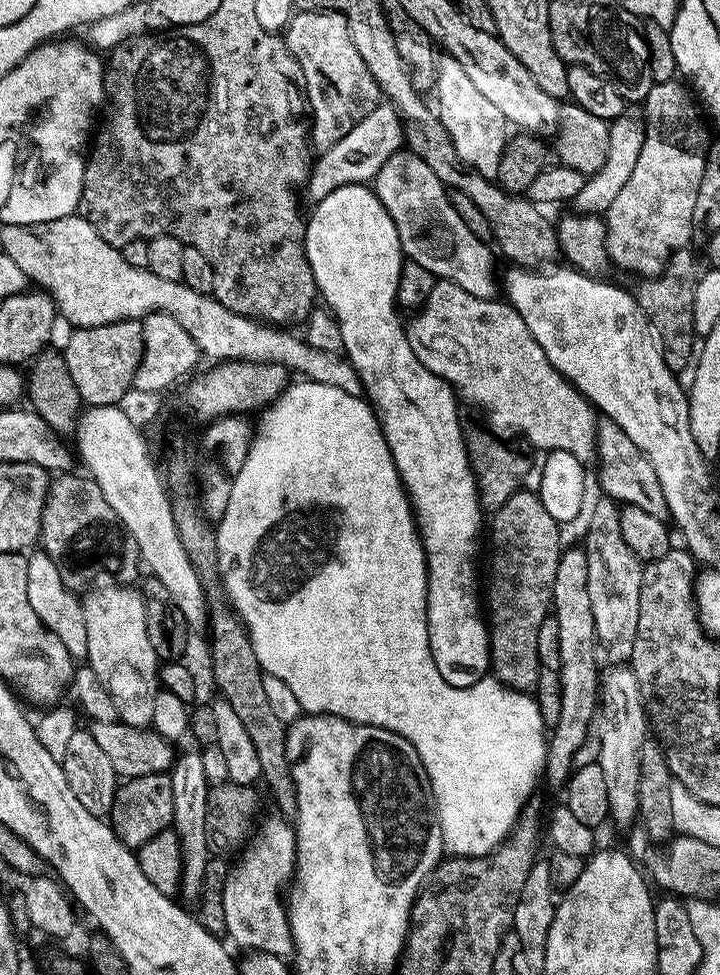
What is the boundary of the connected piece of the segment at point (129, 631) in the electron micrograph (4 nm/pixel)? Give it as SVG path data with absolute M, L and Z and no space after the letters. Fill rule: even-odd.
M115 583L83 601L88 647L86 664L98 674L102 686L106 686L118 705L119 719L131 728L147 729L152 723L158 691L158 657L147 638L147 606L139 587Z

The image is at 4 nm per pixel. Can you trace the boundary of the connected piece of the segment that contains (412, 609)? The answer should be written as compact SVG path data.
M307 378L301 379L299 382L301 384L293 383L285 391L284 395L263 413L263 416L265 415L264 421L261 422L260 428L258 424L258 431L252 437L252 444L248 448L246 458L242 462L238 474L231 477L230 483L232 485L227 489L230 494L230 502L226 506L226 514L220 517L216 528L216 563L218 565L218 576L226 593L226 599L235 608L236 615L239 616L245 628L247 628L248 636L252 639L252 649L258 658L261 669L269 676L282 678L282 682L286 682L286 686L290 686L294 698L298 698L300 707L305 713L322 716L341 716L343 720L353 720L356 724L378 726L379 728L390 730L402 738L406 738L406 742L410 742L410 746L414 746L414 750L418 750L418 758L422 758L422 766L426 766L428 771L428 777L432 783L434 798L436 799L436 812L440 815L445 849L453 857L485 856L499 848L511 836L512 830L516 826L516 820L520 816L520 809L529 800L533 799L535 792L532 791L536 788L536 779L538 781L541 779L544 770L544 753L546 751L546 725L544 719L535 703L530 702L530 696L527 691L507 686L501 687L496 682L491 682L492 684L481 682L471 684L469 688L455 688L450 686L450 682L446 682L446 678L442 678L442 674L438 674L438 666L434 666L434 658L430 654L430 638L428 637L428 567L424 561L424 543L420 541L420 533L416 530L416 518L412 511L412 503L408 501L408 494L404 491L404 483L400 481L400 475L394 466L394 458L390 454L390 446L386 442L384 431L380 429L380 421L377 420L376 413L367 399L346 394L346 390L342 390L338 386L326 386L322 382L314 382Z

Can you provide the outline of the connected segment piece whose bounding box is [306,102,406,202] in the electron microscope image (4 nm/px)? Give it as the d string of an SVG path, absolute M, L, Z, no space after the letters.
M381 103L370 114L366 114L366 118L362 118L362 122L358 122L354 130L346 134L346 138L323 149L308 177L306 196L312 202L319 202L336 188L375 181L378 170L395 152L401 151L405 144L404 126L399 112L391 103Z

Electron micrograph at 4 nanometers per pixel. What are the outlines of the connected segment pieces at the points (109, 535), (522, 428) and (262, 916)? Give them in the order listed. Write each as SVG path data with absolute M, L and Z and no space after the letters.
M88 520L88 526L80 524L72 536L68 536L64 543L64 549L68 552L47 552L52 561L58 566L66 586L73 590L80 587L88 580L91 572L96 572L104 567L108 572L117 572L119 579L124 582L131 581L131 576L136 572L136 564L141 559L139 546L135 538L117 520Z
M437 279L423 308L413 315L416 317L412 321L407 321L408 339L421 362L431 372L440 373L440 377L452 385L463 399L465 396L470 403L484 408L492 423L493 433L521 432L536 448L566 450L579 460L591 461L596 454L597 409L549 362L542 346L538 346L534 334L530 334L526 322L522 322L512 305L507 302L499 304L498 301L496 298L474 298L474 294L462 290L462 286L458 286L453 280Z
M279 819L266 821L260 828L260 837L245 850L236 865L231 865L222 903L229 937L233 936L240 944L249 944L249 949L284 958L293 947L286 904L280 901L280 891L287 880L289 883L293 879L296 870L296 833L287 819Z

